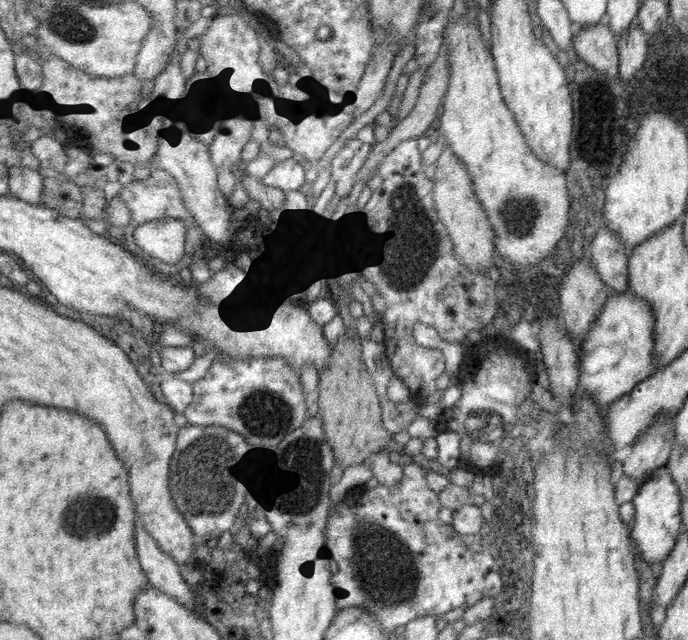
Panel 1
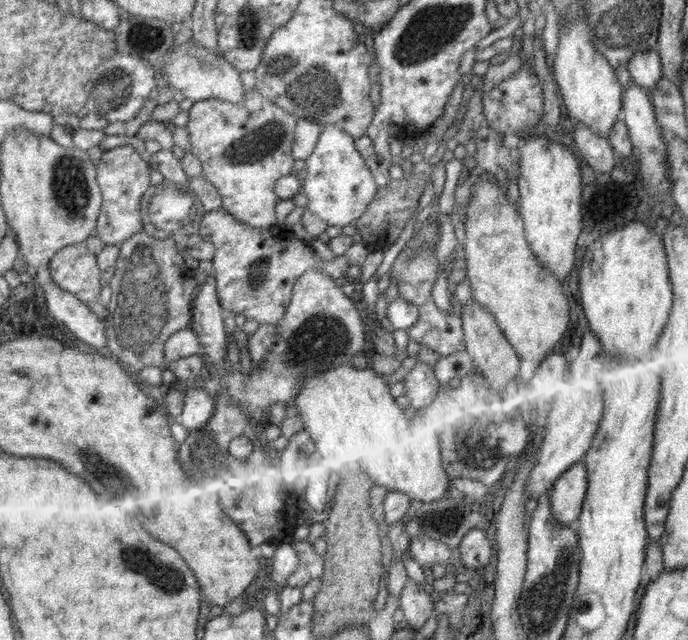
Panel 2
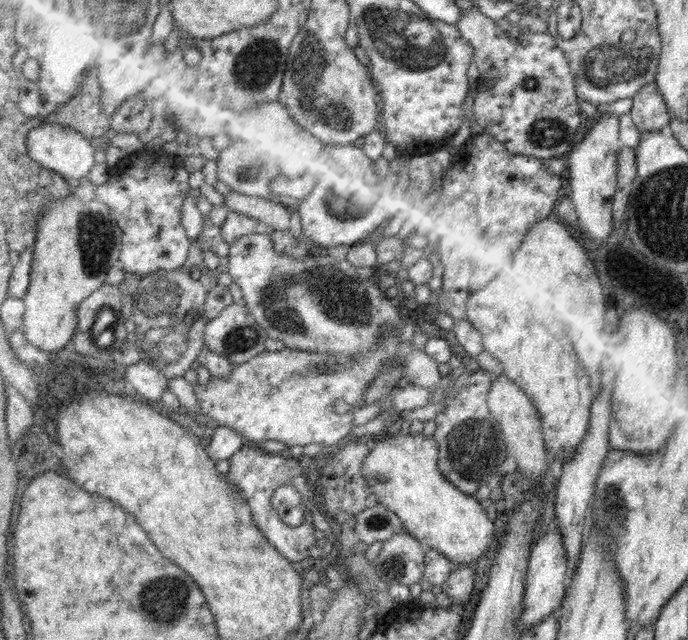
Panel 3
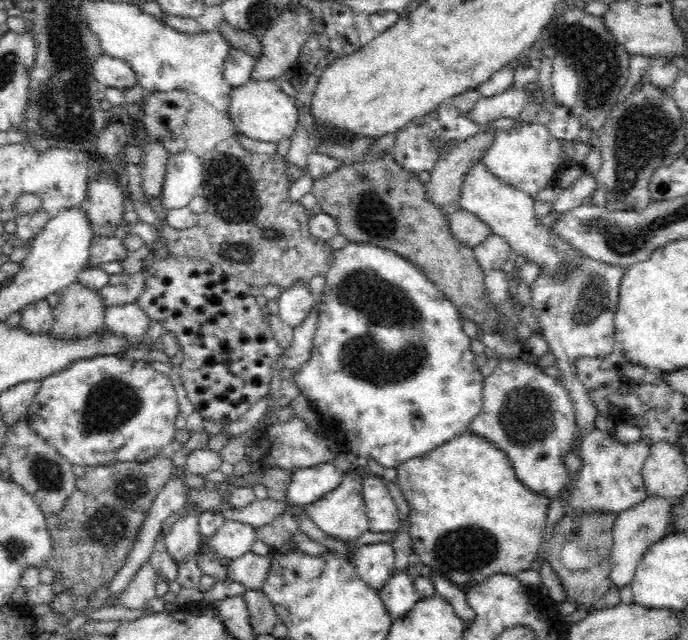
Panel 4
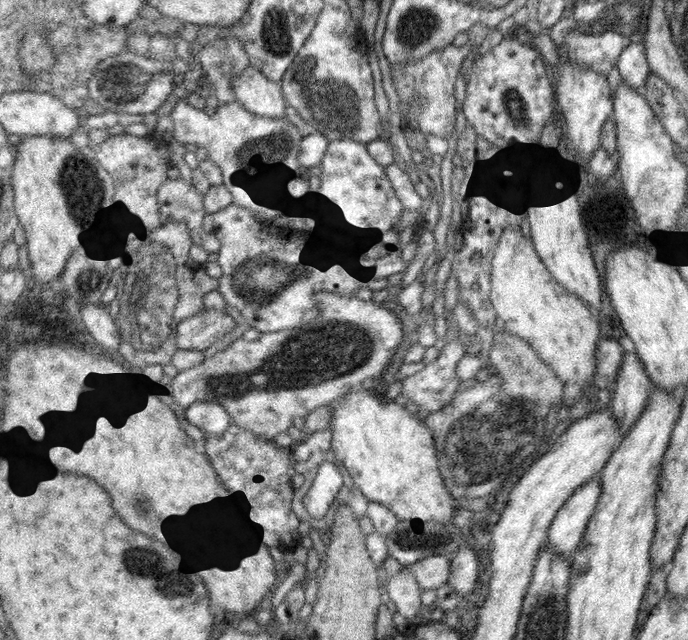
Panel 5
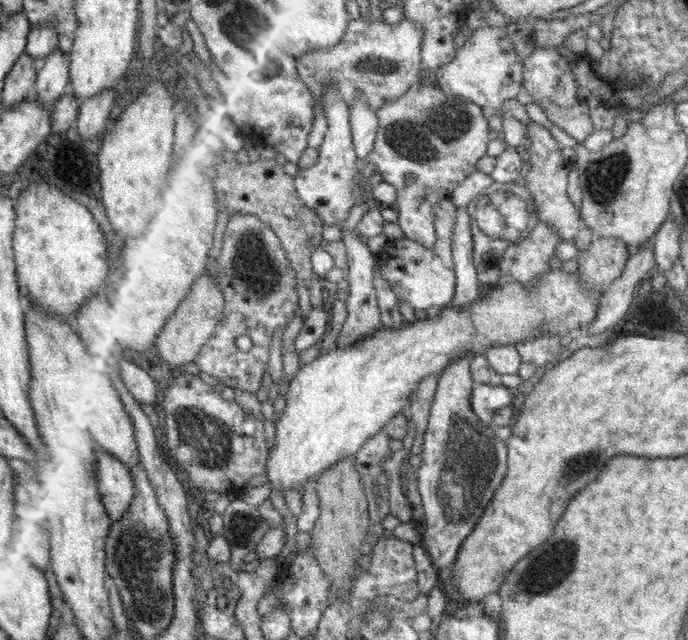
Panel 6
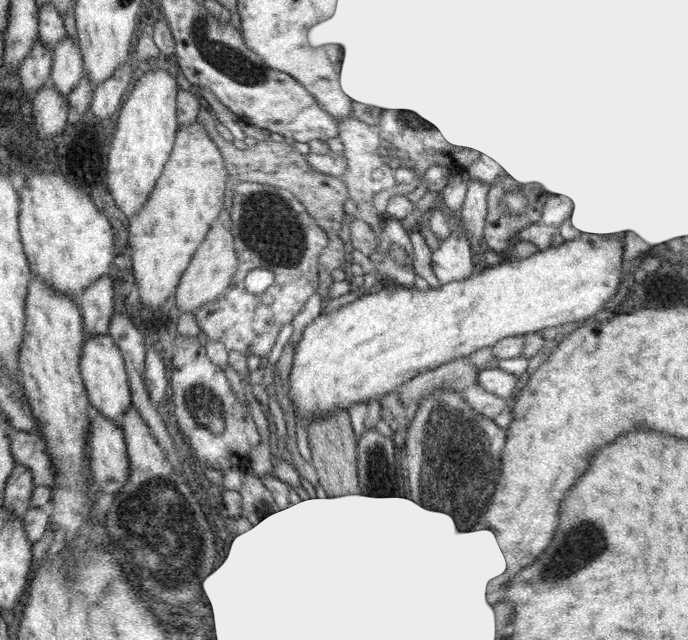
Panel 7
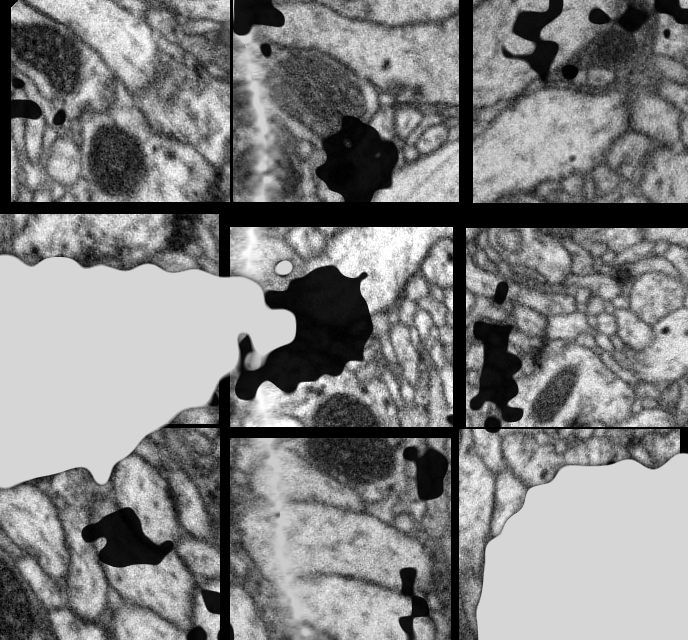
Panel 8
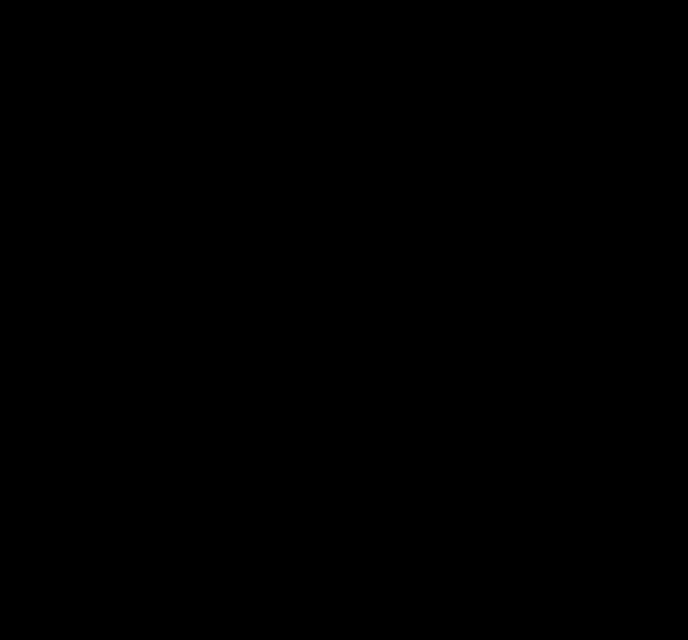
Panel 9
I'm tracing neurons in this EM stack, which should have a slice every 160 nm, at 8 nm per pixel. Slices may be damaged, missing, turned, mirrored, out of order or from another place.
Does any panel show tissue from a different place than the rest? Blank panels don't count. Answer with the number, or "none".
4

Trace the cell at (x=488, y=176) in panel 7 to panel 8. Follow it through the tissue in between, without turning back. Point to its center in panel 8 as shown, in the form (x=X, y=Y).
(x=568, y=326)

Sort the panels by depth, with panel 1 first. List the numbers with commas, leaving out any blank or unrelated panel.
1, 8, 7, 6, 2, 5, 3

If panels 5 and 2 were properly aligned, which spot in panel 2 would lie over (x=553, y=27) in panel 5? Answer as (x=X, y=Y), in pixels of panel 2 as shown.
(x=569, y=40)

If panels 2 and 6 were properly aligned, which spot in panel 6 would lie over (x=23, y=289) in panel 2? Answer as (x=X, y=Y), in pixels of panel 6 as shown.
(x=650, y=295)

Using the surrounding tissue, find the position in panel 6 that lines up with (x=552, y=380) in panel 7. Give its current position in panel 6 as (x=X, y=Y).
(x=554, y=395)

